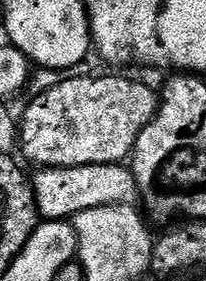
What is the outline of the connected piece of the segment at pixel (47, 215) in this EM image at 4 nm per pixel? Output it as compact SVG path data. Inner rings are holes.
M91 164L55 168L46 166L32 175L33 195L37 197L37 212L45 220L69 220L87 208L100 206L128 206L138 197L137 181L128 165ZM133 198L133 199L132 199Z

